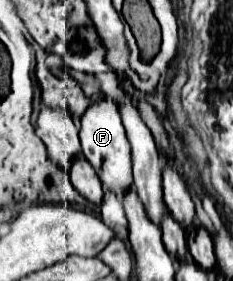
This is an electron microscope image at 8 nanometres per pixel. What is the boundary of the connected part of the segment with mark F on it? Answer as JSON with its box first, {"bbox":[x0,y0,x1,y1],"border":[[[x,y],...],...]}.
{"bbox":[81,101,133,197],"border":[[[99,101],[93,107],[85,111],[81,117],[81,149],[85,159],[91,163],[95,173],[99,175],[105,189],[115,193],[117,197],[123,197],[131,185],[133,185],[133,173],[131,173],[131,151],[129,141],[121,123],[121,115],[115,103],[111,101]]]}

